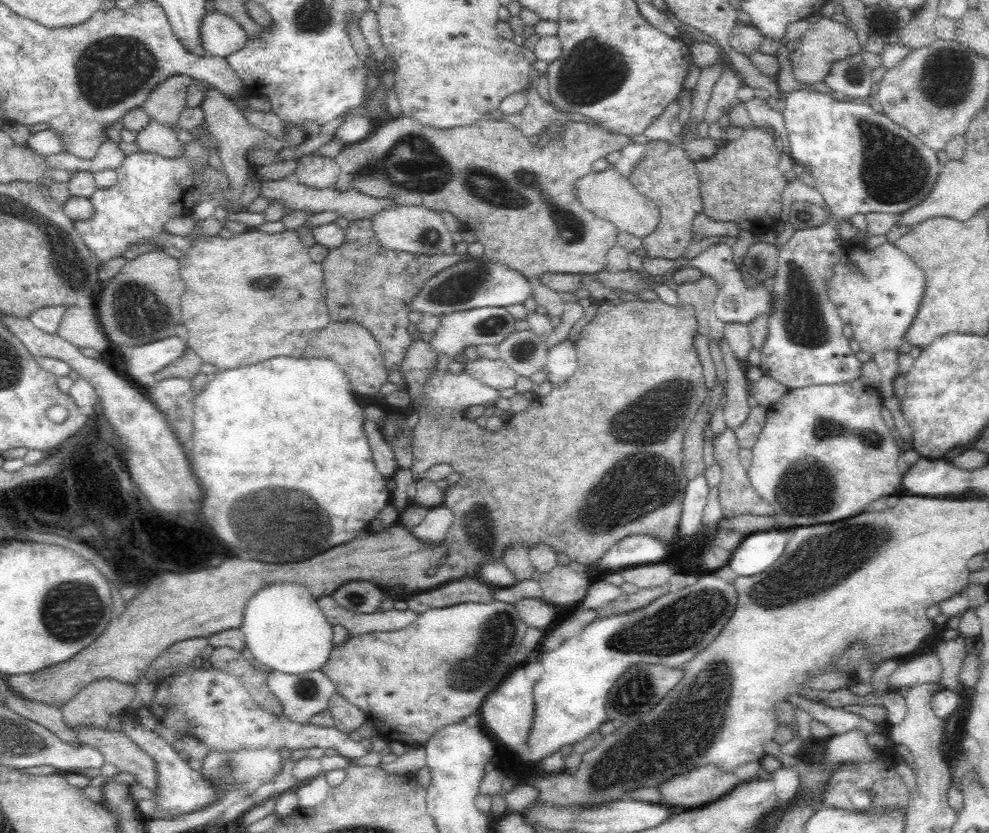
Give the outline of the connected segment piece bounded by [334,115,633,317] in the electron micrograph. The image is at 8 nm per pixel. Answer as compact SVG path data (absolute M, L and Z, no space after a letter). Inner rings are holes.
M402 115L401 117L390 119L381 123L378 128L373 128L362 140L355 143L346 144L345 147L335 156L335 161L340 167L338 180L335 182L335 188L339 190L348 190L348 188L355 188L362 194L369 194L374 198L393 198L396 205L414 205L423 206L441 212L445 210L453 214L463 225L465 230L474 231L477 236L477 241L484 247L483 256L488 259L494 259L498 262L504 263L506 266L521 272L524 276L529 278L530 288L532 289L534 300L538 307L544 307L547 314L552 316L561 316L564 310L564 301L556 291L546 287L544 283L540 283L540 276L542 274L550 273L566 273L566 274L594 274L600 272L608 266L606 254L612 246L616 245L617 235L619 231L615 228L612 222L598 218L592 211L588 211L582 207L580 199L578 199L578 189L574 187L574 182L582 176L590 173L592 164L600 157L605 157L609 152L620 151L622 147L628 143L633 143L628 135L612 133L600 125L594 125L586 122L572 122L567 121L563 128L561 137L557 139L542 140L539 143L532 144L528 137L520 131L520 129L506 121L492 119L486 116L480 118L468 126L454 127L449 129L437 129L434 127L427 127L419 123L416 119Z

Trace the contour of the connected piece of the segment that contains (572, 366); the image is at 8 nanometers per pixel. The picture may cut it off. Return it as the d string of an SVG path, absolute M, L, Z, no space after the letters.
M566 339L554 345L547 351L547 363L545 364L545 374L550 384L556 386L570 378L576 372L577 352L575 344Z

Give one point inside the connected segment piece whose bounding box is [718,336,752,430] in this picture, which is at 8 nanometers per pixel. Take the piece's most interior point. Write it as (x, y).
(736, 409)

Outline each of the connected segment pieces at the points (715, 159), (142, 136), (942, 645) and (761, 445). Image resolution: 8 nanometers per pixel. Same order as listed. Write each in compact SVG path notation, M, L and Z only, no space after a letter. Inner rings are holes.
M745 130L735 140L722 139L715 154L695 162L700 179L700 197L704 203L703 213L715 221L736 222L742 230L756 236L774 229L780 222L781 198L788 182L778 169L779 160L770 134Z
M150 119L148 124L136 131L136 146L144 152L175 159L183 153L183 142L172 128Z
M960 634L952 640L940 640L935 654L942 667L938 682L943 684L946 689L956 690L962 661L968 655L965 636Z
M865 377L845 383L789 389L769 406L766 425L752 448L752 466L747 470L752 487L772 504L778 516L792 520L792 526L850 518L867 510L870 502L892 495L903 479L897 466L902 450L882 418L882 406L879 388L870 385Z

